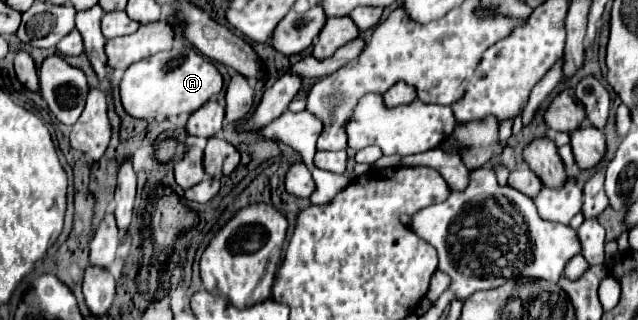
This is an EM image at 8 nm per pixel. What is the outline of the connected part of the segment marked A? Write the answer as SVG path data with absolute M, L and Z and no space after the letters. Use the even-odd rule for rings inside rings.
M196 49L168 51L142 59L126 69L120 83L120 97L124 109L138 119L172 117L180 113L192 113L208 99L216 97L224 87L220 71Z

